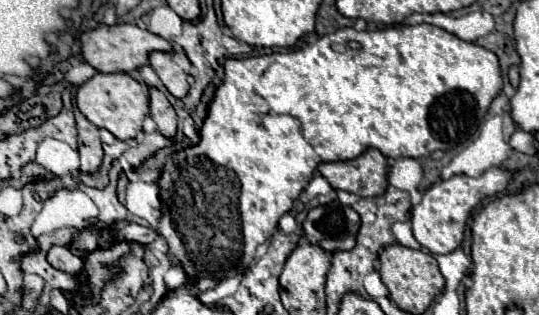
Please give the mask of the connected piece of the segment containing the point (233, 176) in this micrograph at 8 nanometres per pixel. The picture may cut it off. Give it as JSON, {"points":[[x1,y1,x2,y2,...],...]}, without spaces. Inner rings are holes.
{"points":[[415,24,415,26,383,28,383,30,363,30,363,32,357,32,355,28,339,28,337,32,321,36,315,44,309,44,305,48,297,48,297,50,291,50,285,54,277,52,277,54,269,54,269,56,227,60,223,68,225,68,225,78,215,88,213,98,207,106,207,116,205,116,203,126,199,130,199,144,193,144,193,146,179,150,179,152,173,152,173,156,171,156,173,162,169,162,163,168,163,172,157,180,161,184,161,180,165,180,165,174,169,174,169,172,175,174,175,178,171,178,169,186,165,188,165,192,171,194,167,200,169,211,165,209,164,203,157,232,167,241,169,252,175,256,175,262,185,270,187,278,193,276,193,280,195,280,193,286,199,292,213,290,221,280,229,278,229,274,233,274,237,270,237,262,247,260,247,254,253,254,253,260,255,260,257,246,267,242,273,236,279,218,293,208,293,202,301,196,305,186,311,182,311,178,317,170,317,164,321,160,323,162,351,160,351,158,357,158,367,148,377,148,383,156,391,156,391,158,427,158,435,150,443,150,447,154,453,154,471,142,473,134,479,130,479,124,487,116,487,110,489,110,493,98,501,92,501,86,503,86,499,60,491,50,477,46,473,42,459,40,457,36,445,32,437,26,431,26,431,24],[351,40,355,40,363,46,357,50,349,48,347,44]]}

